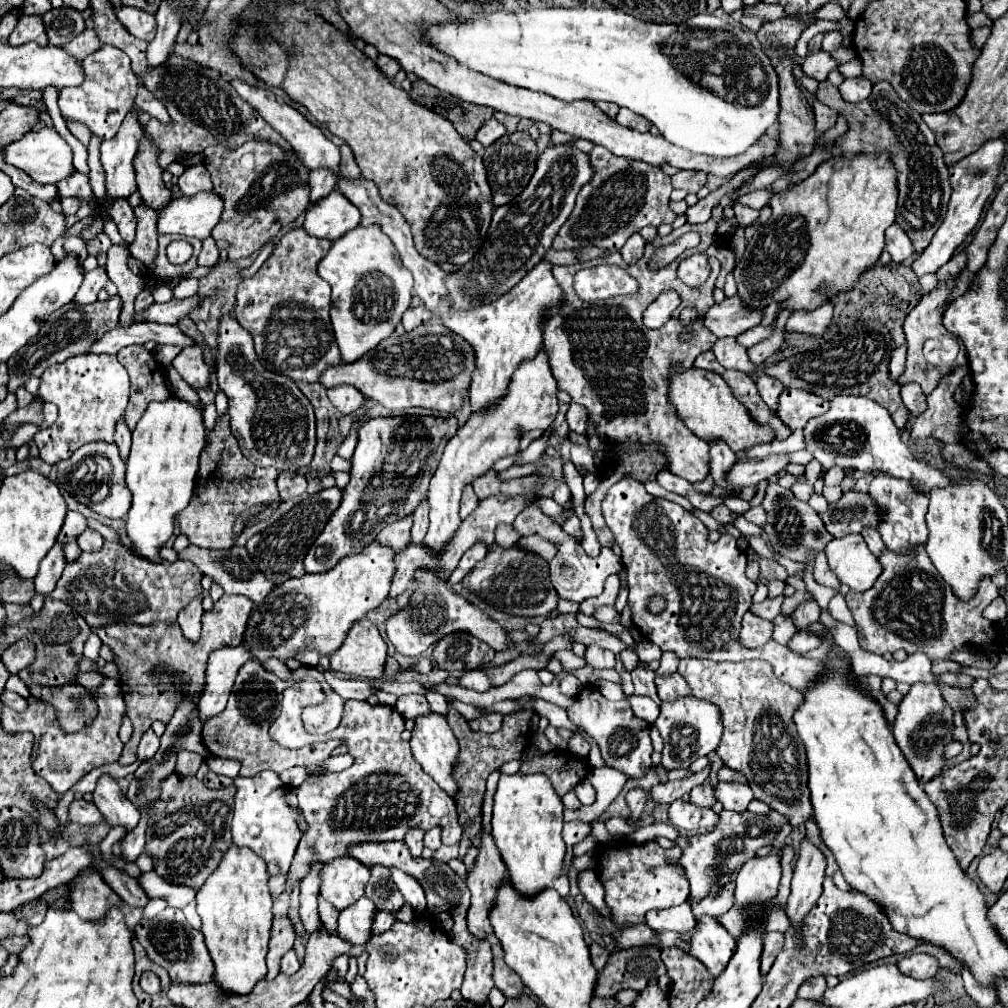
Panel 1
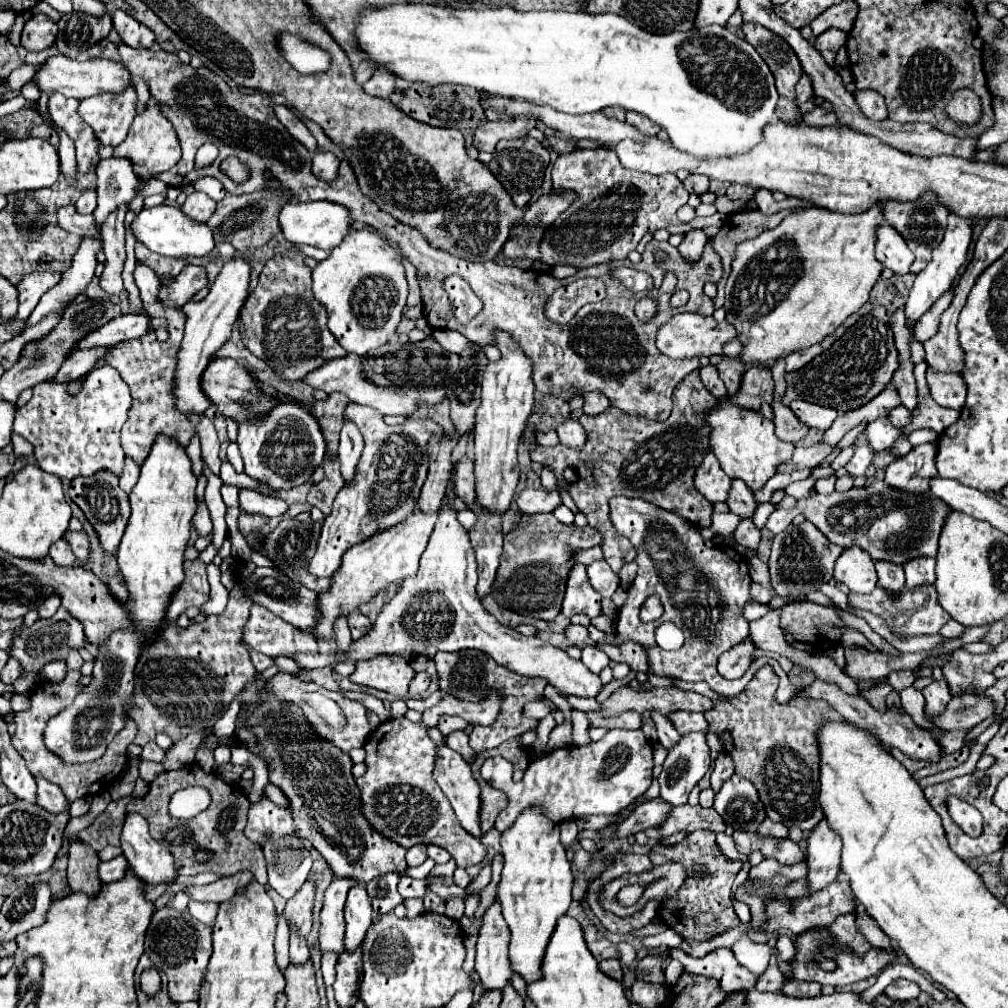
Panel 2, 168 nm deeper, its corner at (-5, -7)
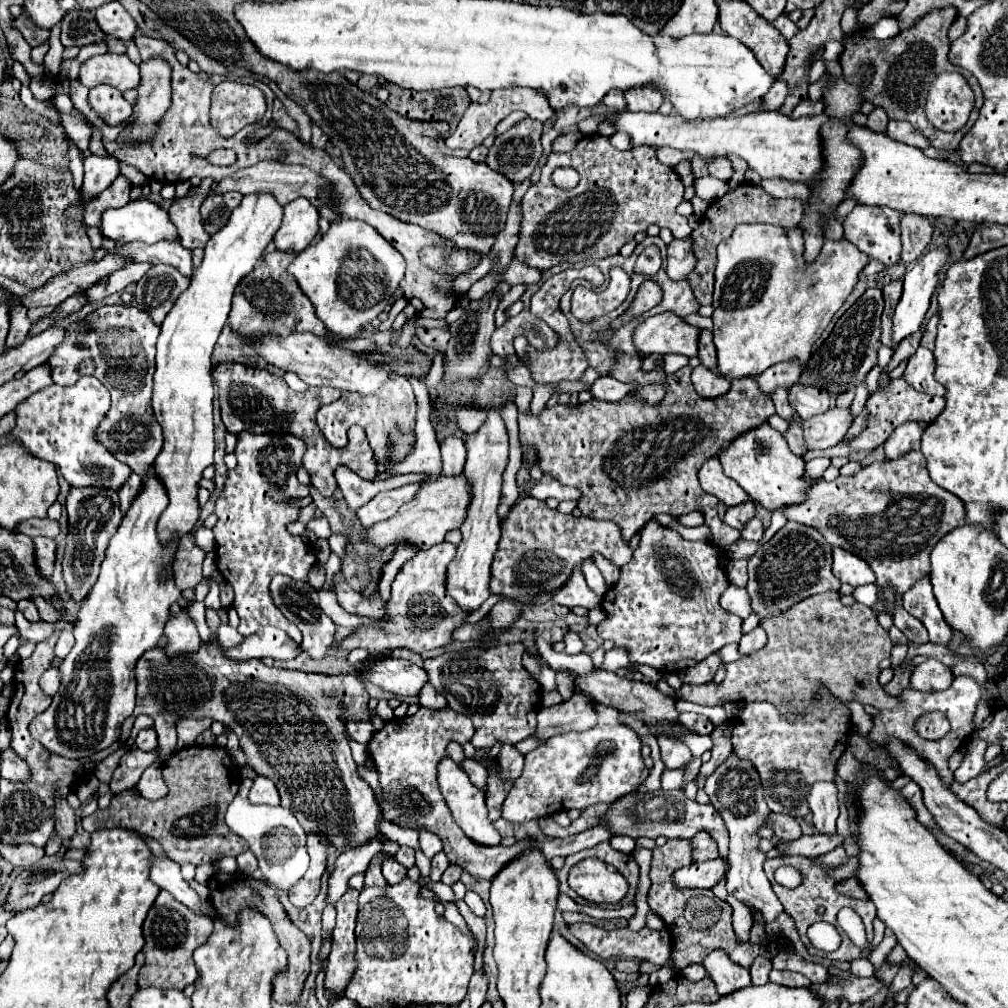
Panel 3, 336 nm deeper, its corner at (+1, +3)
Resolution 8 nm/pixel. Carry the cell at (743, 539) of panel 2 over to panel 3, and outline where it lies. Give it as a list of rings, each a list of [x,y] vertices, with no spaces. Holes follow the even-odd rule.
[[[752,519],[744,529],[742,529],[742,539],[748,539],[748,541],[760,541],[764,535],[764,527],[762,527],[762,521],[760,519]]]

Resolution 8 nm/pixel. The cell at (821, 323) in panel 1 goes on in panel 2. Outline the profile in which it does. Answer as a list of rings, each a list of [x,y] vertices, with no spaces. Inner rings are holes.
[[[816,343],[808,349],[800,349],[800,353],[790,353],[786,357],[786,371],[796,371],[796,369],[804,367],[808,361],[812,361],[820,353],[822,353],[822,343]]]

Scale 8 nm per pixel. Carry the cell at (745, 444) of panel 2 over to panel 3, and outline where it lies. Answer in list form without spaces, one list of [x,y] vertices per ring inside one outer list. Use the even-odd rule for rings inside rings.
[[[768,423],[732,441],[730,447],[720,453],[720,463],[724,467],[724,473],[768,511],[778,511],[782,507],[802,503],[802,499],[806,499],[806,491],[816,483],[804,479],[804,459],[796,457],[790,451],[786,439]]]

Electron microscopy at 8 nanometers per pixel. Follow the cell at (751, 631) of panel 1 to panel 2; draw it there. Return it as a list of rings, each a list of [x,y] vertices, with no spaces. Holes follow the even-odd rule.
[[[746,637],[740,645],[734,645],[732,651],[724,653],[718,659],[718,673],[726,679],[738,679],[746,673],[750,663],[754,661],[754,653],[758,649],[752,645],[752,639]]]

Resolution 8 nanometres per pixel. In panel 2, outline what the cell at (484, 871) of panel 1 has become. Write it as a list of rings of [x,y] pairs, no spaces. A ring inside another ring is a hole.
[[[494,901],[482,915],[482,927],[476,943],[476,971],[482,989],[502,989],[512,979],[508,961],[510,929],[502,917],[500,903]]]

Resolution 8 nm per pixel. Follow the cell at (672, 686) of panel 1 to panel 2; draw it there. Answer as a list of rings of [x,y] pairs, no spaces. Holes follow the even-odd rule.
[[[670,713],[668,715],[678,733],[692,733],[692,731],[708,731],[708,723],[704,719],[704,713]]]

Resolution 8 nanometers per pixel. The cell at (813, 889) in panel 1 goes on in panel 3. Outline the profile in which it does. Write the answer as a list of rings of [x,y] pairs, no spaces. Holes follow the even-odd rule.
[[[832,781],[814,783],[808,795],[812,823],[820,833],[836,833],[836,819],[840,815],[840,803],[836,795],[836,785]]]

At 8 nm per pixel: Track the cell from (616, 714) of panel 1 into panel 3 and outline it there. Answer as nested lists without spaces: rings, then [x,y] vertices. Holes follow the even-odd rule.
[[[598,707],[598,723],[596,727],[584,731],[584,733],[564,733],[558,737],[548,739],[544,745],[536,747],[524,757],[524,771],[514,781],[514,787],[510,789],[504,805],[502,805],[502,817],[510,823],[524,823],[530,819],[540,819],[546,815],[554,815],[568,809],[586,809],[594,803],[612,803],[620,799],[626,793],[636,791],[646,777],[650,775],[650,769],[646,769],[642,755],[640,755],[640,739],[638,735],[620,725],[616,717],[604,715],[604,707]]]

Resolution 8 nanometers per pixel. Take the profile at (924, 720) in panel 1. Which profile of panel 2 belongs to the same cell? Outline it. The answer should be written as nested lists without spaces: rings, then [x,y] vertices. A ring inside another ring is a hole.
[[[932,681],[928,687],[922,689],[922,695],[926,699],[926,705],[924,705],[924,715],[926,719],[934,719],[934,717],[940,717],[946,709],[946,705],[950,703],[952,695],[948,691],[948,685],[946,681]]]

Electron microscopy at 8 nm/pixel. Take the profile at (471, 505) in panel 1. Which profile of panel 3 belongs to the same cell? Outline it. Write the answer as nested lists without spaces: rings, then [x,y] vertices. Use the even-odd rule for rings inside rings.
[[[444,437],[440,443],[442,451],[442,473],[460,475],[466,463],[466,447],[460,437]]]

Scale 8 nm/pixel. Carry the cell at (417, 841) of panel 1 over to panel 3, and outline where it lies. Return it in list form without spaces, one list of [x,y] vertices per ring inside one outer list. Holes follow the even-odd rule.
[[[400,847],[396,853],[396,861],[400,865],[404,865],[406,869],[412,869],[414,867],[414,849],[412,847]]]

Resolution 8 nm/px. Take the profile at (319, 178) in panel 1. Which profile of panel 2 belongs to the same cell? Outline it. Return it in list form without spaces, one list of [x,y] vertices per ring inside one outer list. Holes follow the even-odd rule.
[[[316,153],[312,161],[312,173],[320,181],[334,181],[338,173],[338,165],[340,165],[340,159],[334,157],[332,153]]]

